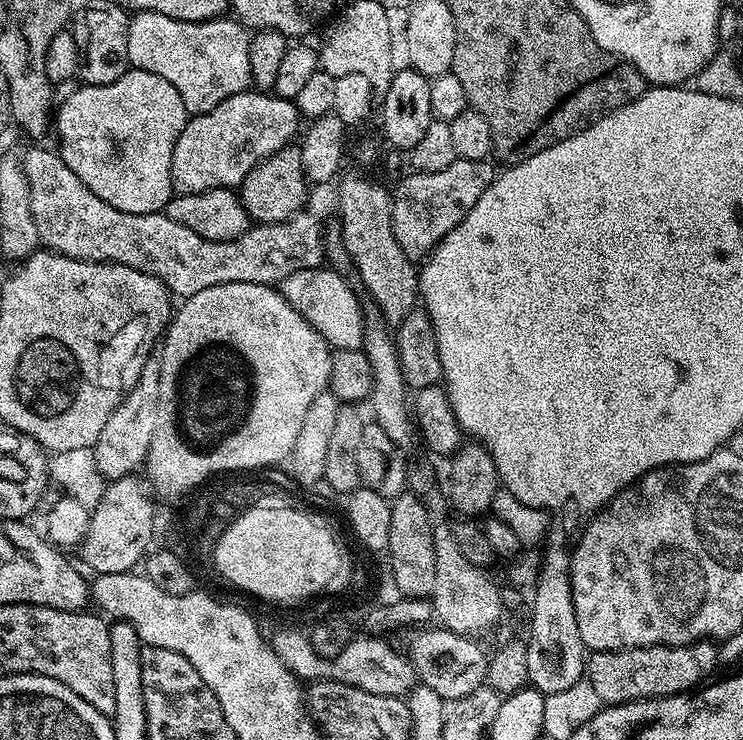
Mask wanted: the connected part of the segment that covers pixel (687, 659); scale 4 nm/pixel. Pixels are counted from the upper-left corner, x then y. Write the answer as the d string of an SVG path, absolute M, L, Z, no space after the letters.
M709 639L682 646L651 644L645 648L592 652L586 660L586 678L598 693L601 705L607 706L691 692L713 675L711 672L715 670L716 664L718 648Z

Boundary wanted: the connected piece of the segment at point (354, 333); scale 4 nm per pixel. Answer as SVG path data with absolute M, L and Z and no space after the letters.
M321 266L307 268L290 274L280 281L278 291L284 295L286 302L322 334L322 338L333 349L360 348L364 343L364 325L366 323L365 309L360 309L360 300L356 292L331 267Z

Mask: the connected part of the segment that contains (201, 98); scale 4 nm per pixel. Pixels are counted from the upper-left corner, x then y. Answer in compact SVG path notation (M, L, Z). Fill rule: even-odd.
M137 12L128 22L128 63L132 68L158 74L166 82L170 82L178 90L189 115L200 115L208 113L226 98L245 92L251 87L249 42L247 29L238 20L228 16L192 23L166 18L166 14Z

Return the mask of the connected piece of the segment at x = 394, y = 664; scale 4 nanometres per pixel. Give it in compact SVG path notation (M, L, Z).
M296 628L278 629L270 636L270 643L274 654L278 654L280 661L301 681L333 680L346 686L358 686L358 690L366 690L370 694L407 697L418 684L412 661L401 649L399 652L398 649L391 648L384 641L387 639L377 638L372 634L363 635L357 635L340 653L330 657L318 654L311 639L305 633L303 636Z

